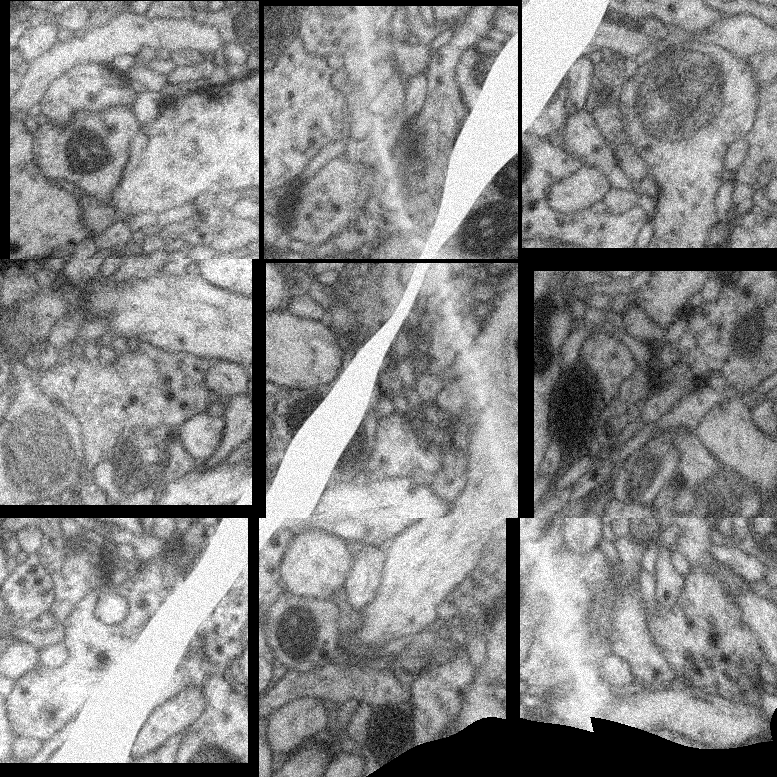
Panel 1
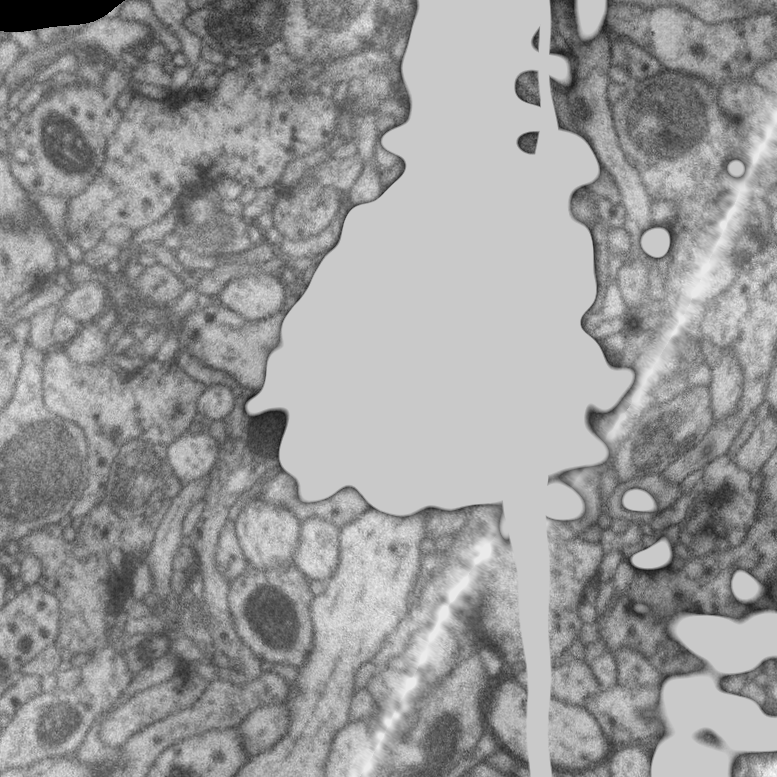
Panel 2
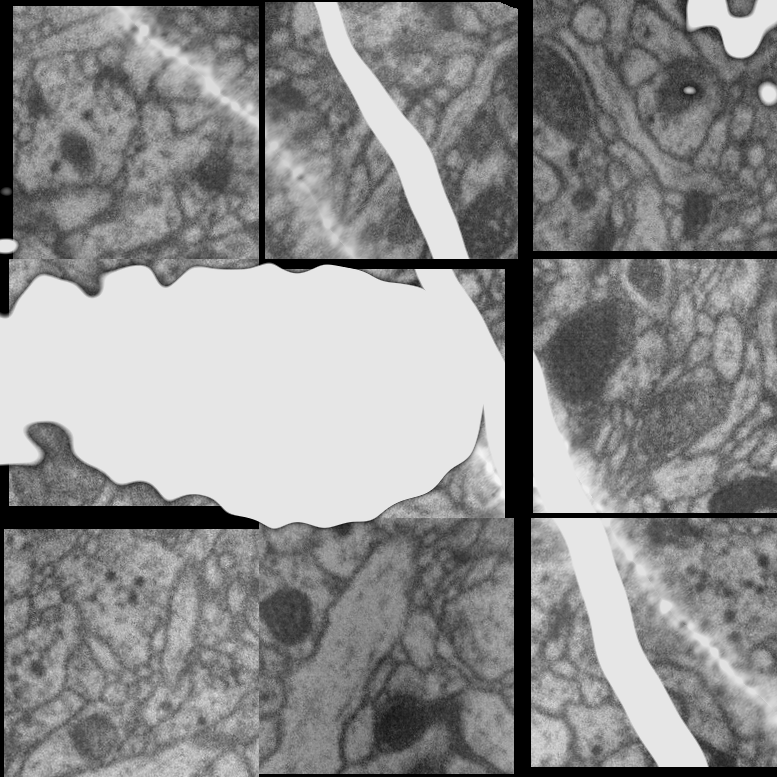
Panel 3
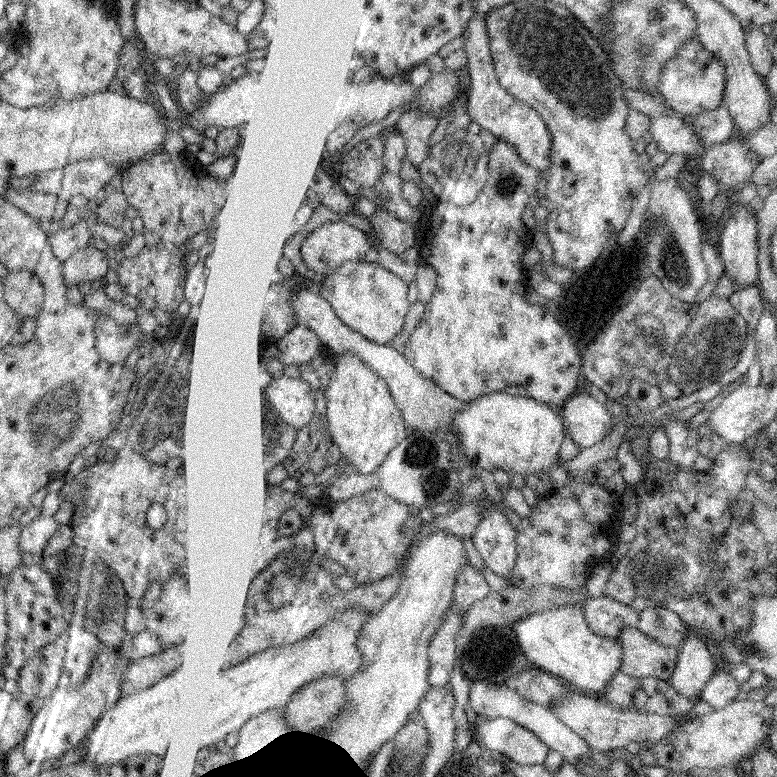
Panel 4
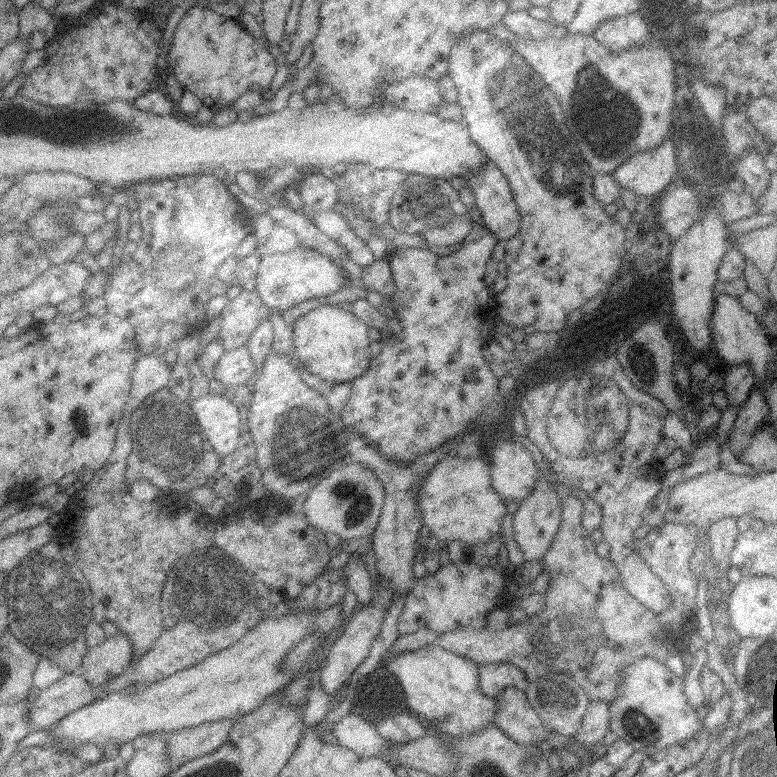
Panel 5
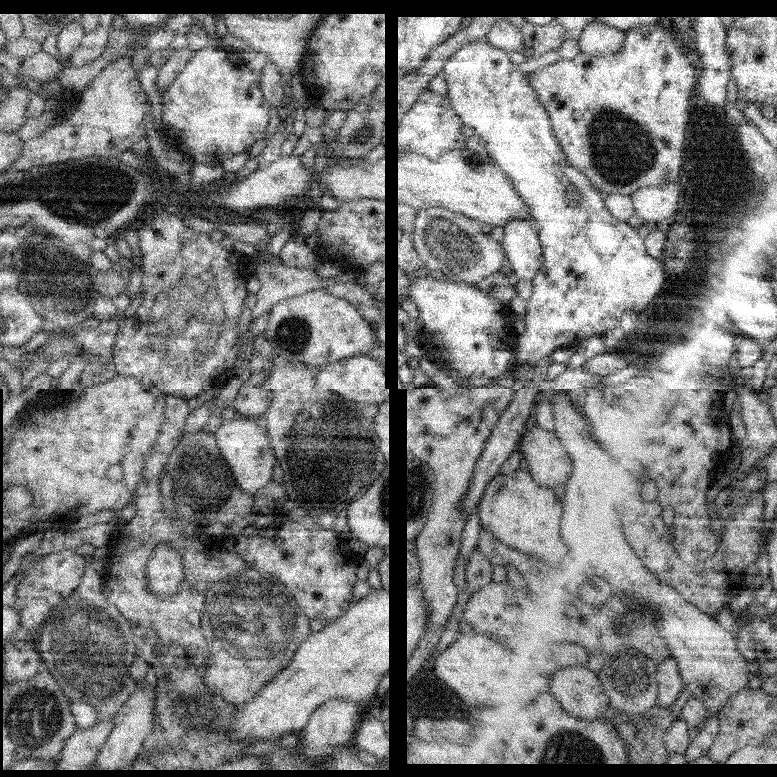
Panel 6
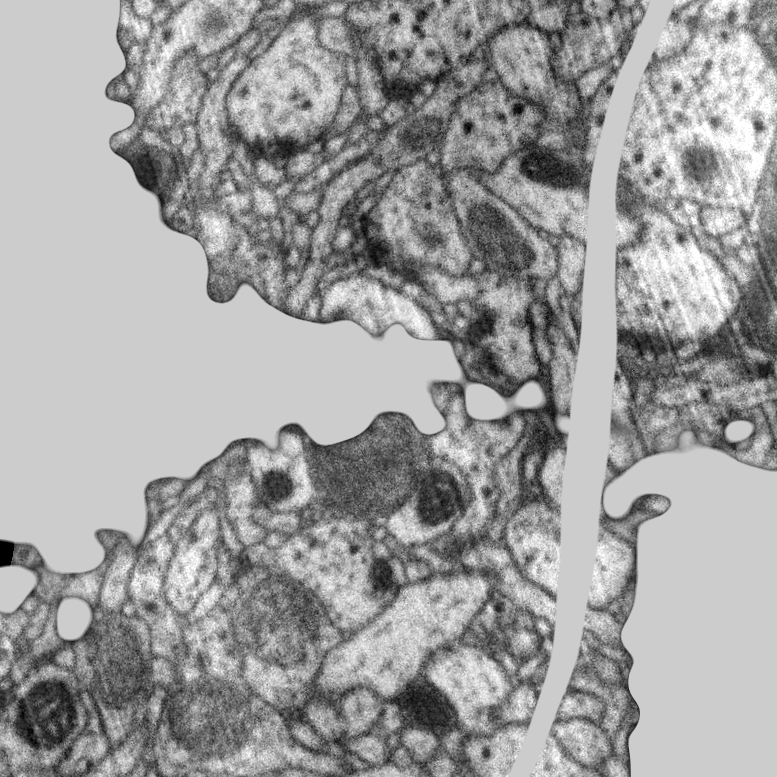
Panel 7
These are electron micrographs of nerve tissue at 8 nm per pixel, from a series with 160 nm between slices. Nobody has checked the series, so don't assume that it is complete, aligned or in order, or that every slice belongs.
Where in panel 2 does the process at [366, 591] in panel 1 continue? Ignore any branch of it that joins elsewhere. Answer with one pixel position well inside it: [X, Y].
[320, 548]

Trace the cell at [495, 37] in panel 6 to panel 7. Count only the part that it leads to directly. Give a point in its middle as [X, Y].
[548, 10]

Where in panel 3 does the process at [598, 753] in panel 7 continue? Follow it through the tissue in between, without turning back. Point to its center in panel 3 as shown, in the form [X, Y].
[600, 731]

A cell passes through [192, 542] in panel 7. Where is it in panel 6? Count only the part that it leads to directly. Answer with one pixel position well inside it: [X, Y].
[167, 572]

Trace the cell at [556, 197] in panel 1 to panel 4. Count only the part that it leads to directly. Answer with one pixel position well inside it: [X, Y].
[488, 105]

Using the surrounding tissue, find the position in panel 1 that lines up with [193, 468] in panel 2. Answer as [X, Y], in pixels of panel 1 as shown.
[208, 446]

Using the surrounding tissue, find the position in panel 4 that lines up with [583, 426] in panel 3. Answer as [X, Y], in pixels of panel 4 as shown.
[597, 378]

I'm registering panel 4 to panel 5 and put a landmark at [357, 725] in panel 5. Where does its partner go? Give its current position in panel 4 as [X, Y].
[478, 683]

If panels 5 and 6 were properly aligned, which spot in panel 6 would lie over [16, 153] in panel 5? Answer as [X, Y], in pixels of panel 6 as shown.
[12, 218]

